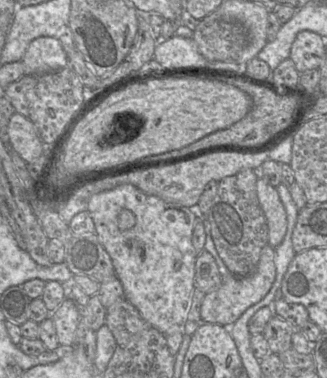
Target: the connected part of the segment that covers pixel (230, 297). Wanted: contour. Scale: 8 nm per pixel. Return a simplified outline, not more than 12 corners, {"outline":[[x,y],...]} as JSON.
{"outline":[[266,244],[253,273],[225,278],[207,293],[203,322],[229,328],[270,291],[275,248]]}

